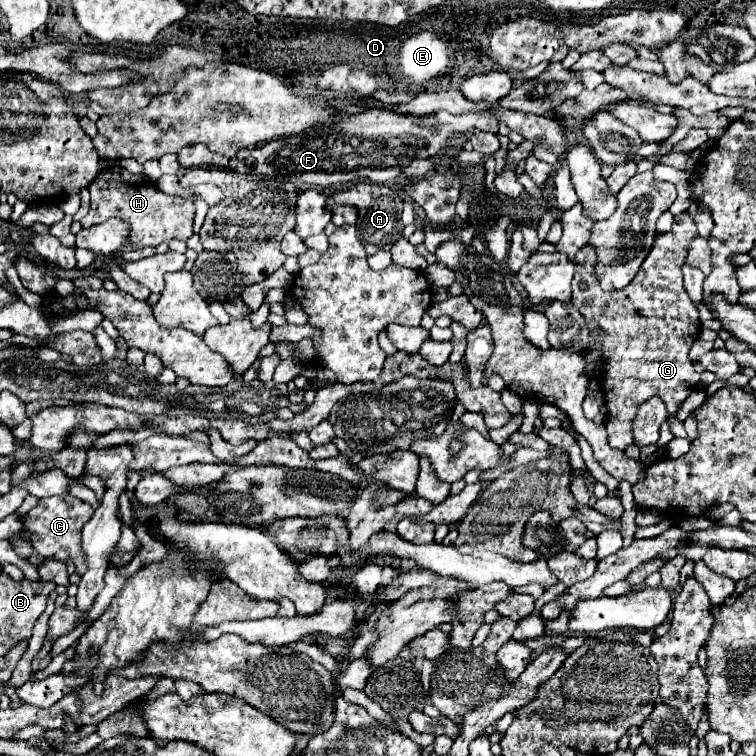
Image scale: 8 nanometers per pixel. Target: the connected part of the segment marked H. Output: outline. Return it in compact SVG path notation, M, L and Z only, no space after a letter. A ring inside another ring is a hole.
M108 166L96 176L96 180L88 186L88 190L92 196L92 204L90 212L80 220L82 228L90 228L108 218L124 220L130 226L130 236L126 244L130 244L134 250L146 246L158 246L162 242L170 242L172 238L186 242L194 234L192 232L196 214L194 204L190 200L164 194L146 174L132 174L122 166Z

